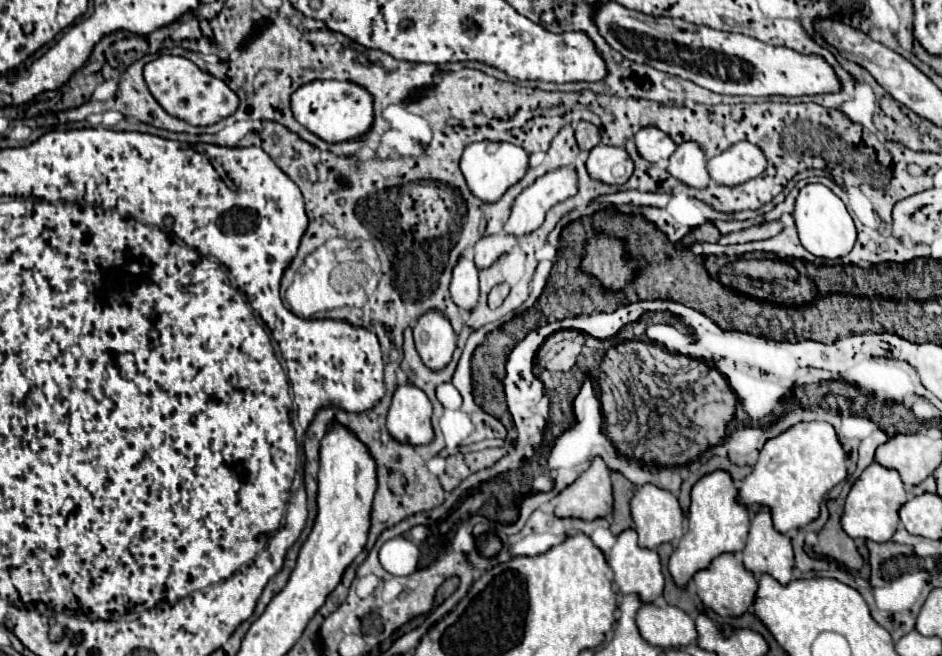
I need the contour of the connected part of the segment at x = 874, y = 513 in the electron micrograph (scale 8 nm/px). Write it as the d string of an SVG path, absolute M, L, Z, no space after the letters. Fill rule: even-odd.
M872 463L854 481L854 485L846 497L840 525L846 531L846 535L850 535L852 539L862 537L862 539L870 539L870 541L890 541L892 535L896 533L898 521L900 521L898 511L906 503L906 499L908 497L906 497L900 475L894 469L886 469L878 463Z

